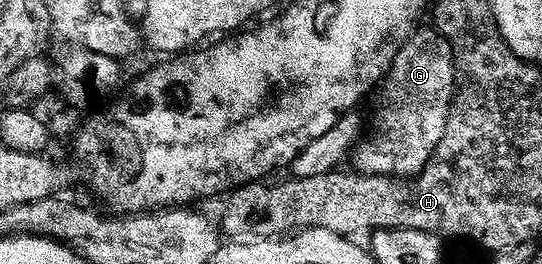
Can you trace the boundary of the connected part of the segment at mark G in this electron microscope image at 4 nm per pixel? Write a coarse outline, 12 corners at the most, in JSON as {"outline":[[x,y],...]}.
{"outline":[[418,27],[376,89],[352,167],[412,178],[443,138],[453,51]]}

